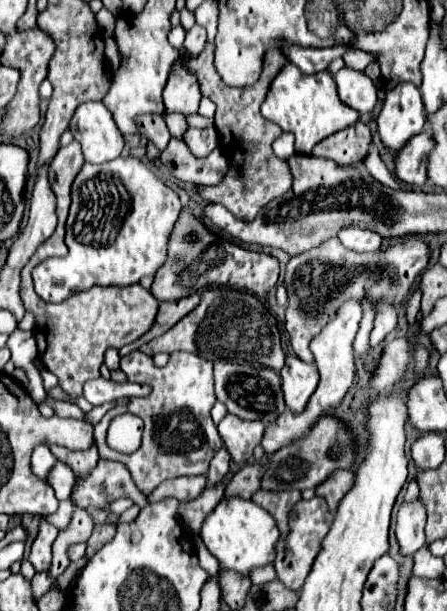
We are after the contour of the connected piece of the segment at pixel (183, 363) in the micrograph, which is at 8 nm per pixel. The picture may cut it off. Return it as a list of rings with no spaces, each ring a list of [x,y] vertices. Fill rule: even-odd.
[[[132,351],[130,355],[122,357],[120,369],[128,375],[128,381],[146,383],[152,387],[152,391],[146,397],[132,397],[126,405],[112,407],[94,427],[94,439],[100,459],[120,461],[130,471],[136,487],[144,495],[150,495],[162,481],[182,475],[196,475],[190,471],[208,471],[214,453],[224,445],[210,417],[210,409],[216,403],[212,361],[206,361],[194,353],[172,353],[166,367],[156,367],[150,355],[142,351]],[[126,411],[144,419],[144,433],[138,451],[130,455],[120,455],[106,445],[106,429],[116,415]]]

